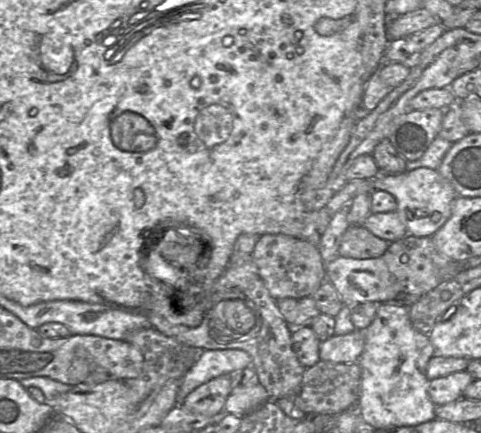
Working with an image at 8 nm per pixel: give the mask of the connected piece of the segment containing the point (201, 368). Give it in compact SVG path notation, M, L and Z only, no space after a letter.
M241 349L204 350L194 365L181 378L178 390L178 404L189 393L213 378L234 374L251 366L250 355Z

